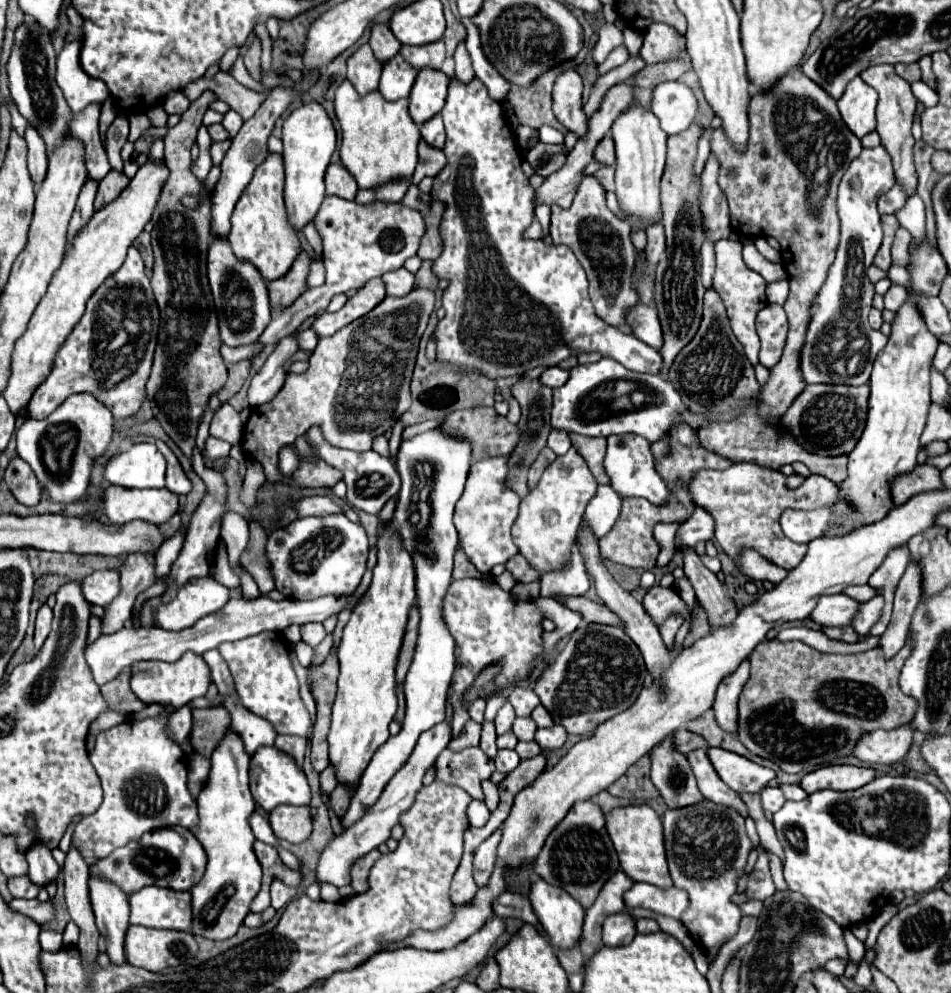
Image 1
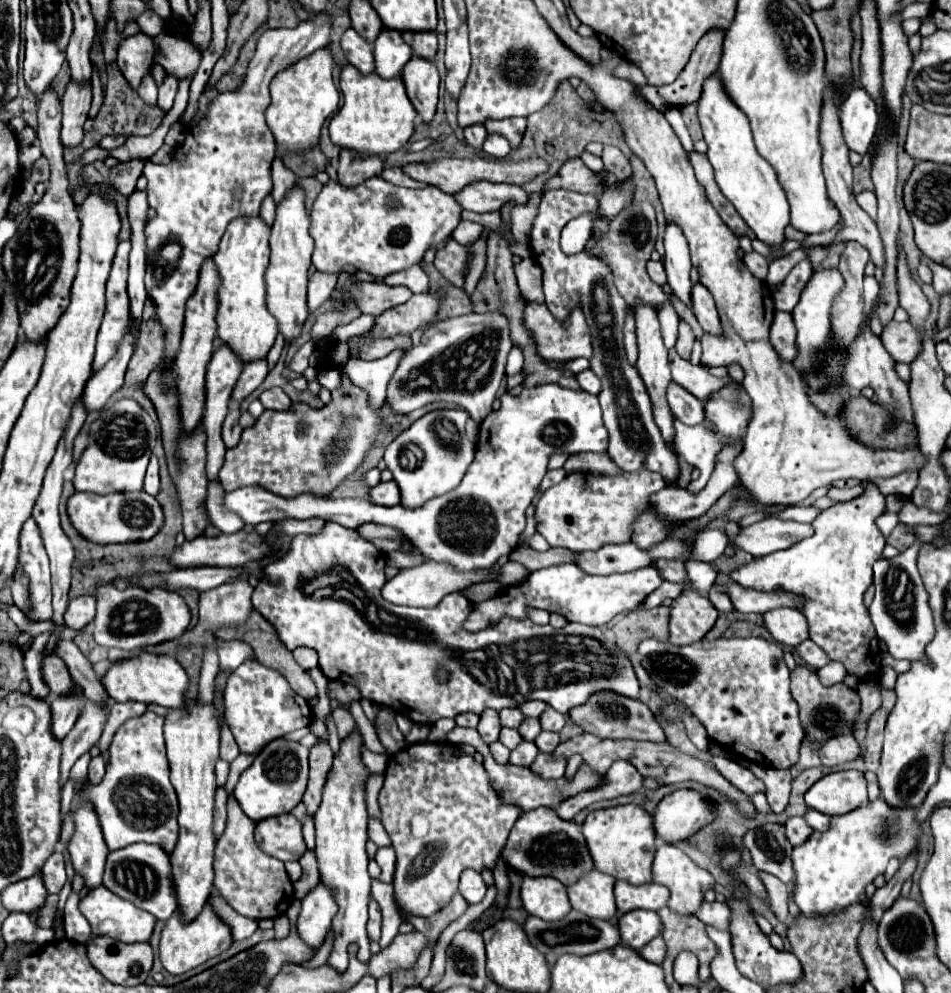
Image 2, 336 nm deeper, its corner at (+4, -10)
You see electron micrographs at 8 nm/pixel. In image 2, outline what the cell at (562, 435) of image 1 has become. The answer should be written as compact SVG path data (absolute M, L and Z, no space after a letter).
M559 468L559 470L549 470L549 472L545 474L545 478L543 478L539 490L547 490L547 488L559 484L563 478L565 478L565 470L563 470L563 468Z

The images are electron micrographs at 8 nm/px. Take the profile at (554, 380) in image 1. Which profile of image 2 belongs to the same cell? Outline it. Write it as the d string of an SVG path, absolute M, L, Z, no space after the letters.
M583 370L583 372L575 374L575 376L577 376L577 382L579 382L579 386L583 390L587 390L591 394L599 394L599 378L591 370Z

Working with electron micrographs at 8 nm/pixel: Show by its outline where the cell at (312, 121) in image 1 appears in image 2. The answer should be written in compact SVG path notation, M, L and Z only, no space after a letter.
M295 184L283 200L277 204L277 216L273 222L271 232L271 264L267 268L267 308L279 322L279 332L285 336L285 340L293 340L301 334L301 326L307 320L307 270L311 266L311 252L313 252L313 240L309 234L309 214L305 208L305 190Z

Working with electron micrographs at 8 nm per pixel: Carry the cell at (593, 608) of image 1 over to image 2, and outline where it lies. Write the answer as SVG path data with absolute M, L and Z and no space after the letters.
M645 638L637 652L657 688L687 704L705 726L709 738L719 742L725 750L771 768L791 768L799 760L799 746L805 734L799 724L797 704L789 690L789 668L783 662L783 650L775 642L767 642L765 638L719 638L715 642L701 640L687 646L675 646Z

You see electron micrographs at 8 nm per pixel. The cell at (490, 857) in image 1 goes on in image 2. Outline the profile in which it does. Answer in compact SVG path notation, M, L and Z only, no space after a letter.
M465 870L461 874L459 892L465 896L465 900L469 904L479 904L483 900L483 896L485 896L485 890L487 890L487 886L485 886L485 882L483 882L483 878L481 878L479 872Z

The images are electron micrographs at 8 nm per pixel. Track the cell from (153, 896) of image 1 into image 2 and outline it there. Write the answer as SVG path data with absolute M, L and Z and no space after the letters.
M103 886L89 892L79 902L79 910L91 924L91 930L95 936L111 936L119 942L149 942L155 922L157 922L157 918L151 916L147 910L135 908L135 904L131 904L129 900L121 900L121 896L115 896L111 890Z

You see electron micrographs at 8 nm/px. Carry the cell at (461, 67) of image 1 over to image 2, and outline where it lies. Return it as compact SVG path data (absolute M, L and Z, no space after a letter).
M471 124L471 128L465 128L465 140L473 146L473 148L481 148L485 142L487 130L483 124Z

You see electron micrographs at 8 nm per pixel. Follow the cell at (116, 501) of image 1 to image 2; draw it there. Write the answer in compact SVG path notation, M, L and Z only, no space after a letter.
M75 492L67 502L67 512L73 526L83 532L83 536L97 544L115 542L137 542L153 538L163 526L163 510L159 502L147 492L119 492L109 496L95 496L89 492Z

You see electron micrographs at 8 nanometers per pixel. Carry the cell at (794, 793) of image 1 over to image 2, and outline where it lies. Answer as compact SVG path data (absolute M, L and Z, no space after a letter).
M809 808L803 818L807 820L807 824L809 824L813 830L827 830L827 828L829 828L829 816L827 816L827 814L821 814L821 812L817 812L817 810L811 810L811 808Z

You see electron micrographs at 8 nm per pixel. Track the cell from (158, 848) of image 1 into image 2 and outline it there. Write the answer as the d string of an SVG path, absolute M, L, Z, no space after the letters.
M131 844L127 848L109 852L103 886L115 892L117 896L131 900L135 906L151 912L159 920L169 920L175 912L175 888L171 884L171 854L163 852L157 844Z

